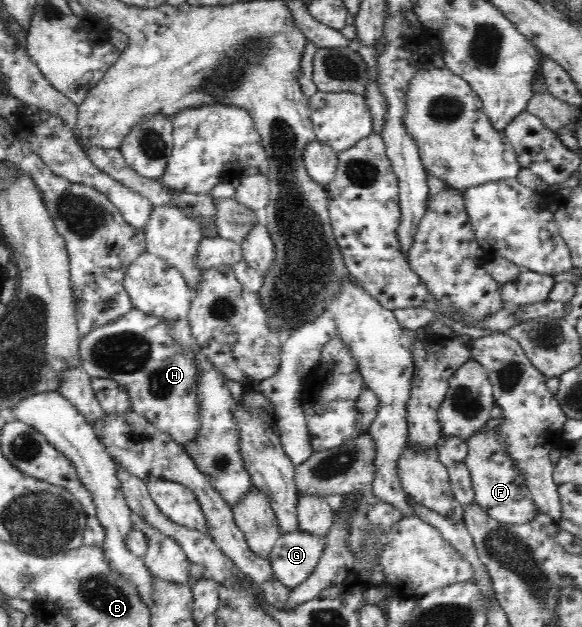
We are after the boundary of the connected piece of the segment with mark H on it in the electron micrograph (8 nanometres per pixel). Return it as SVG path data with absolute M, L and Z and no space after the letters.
M133 309L128 314L94 327L88 334L83 335L79 346L79 357L81 365L91 378L109 378L126 388L132 410L142 414L149 423L154 423L160 431L170 434L170 437L186 448L201 427L199 398L195 391L198 369L193 352L182 348L173 339L172 326L173 320L158 319Z

